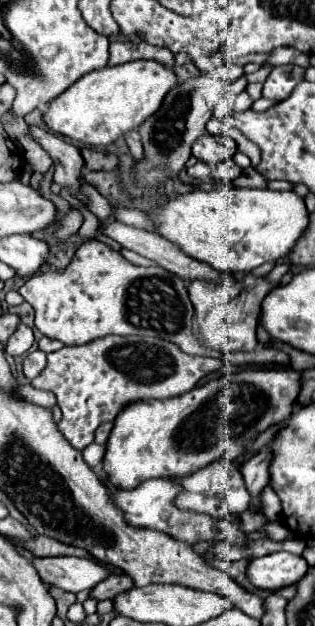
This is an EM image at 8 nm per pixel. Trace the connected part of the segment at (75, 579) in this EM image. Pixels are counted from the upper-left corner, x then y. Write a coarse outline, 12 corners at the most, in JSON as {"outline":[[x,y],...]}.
{"outline":[[34,558],[44,584],[90,590],[110,574],[96,560]]}

